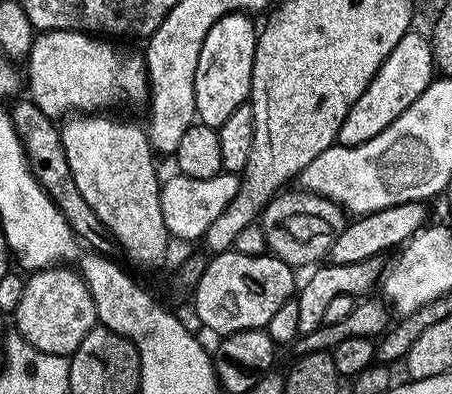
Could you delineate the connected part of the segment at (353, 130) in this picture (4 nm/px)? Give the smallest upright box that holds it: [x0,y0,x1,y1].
[337,32,436,146]

